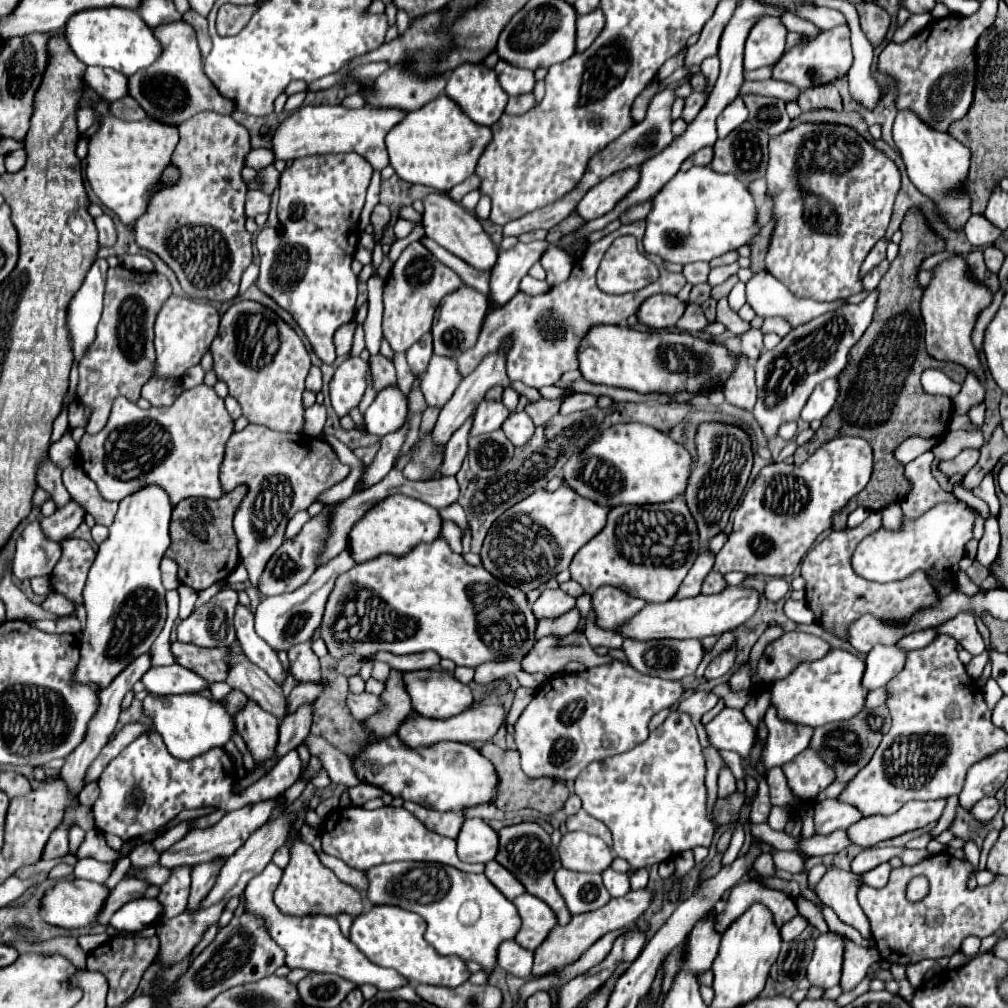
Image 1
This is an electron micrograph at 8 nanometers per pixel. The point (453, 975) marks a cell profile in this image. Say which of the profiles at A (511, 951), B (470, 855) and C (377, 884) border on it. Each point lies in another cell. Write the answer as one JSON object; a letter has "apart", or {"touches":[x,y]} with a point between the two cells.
{"A":"apart","B":"apart","C":{"touches":[425,930]}}

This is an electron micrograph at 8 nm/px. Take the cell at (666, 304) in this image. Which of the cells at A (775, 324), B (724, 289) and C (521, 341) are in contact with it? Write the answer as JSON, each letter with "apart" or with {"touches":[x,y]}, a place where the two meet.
{"A":"apart","B":"apart","C":{"touches":[653,295]}}

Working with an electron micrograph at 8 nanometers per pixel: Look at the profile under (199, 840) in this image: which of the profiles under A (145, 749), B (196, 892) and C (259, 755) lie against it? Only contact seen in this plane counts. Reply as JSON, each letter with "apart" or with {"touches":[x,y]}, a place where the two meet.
{"A":{"touches":[254,802]},"B":{"touches":[209,860]},"C":"apart"}

